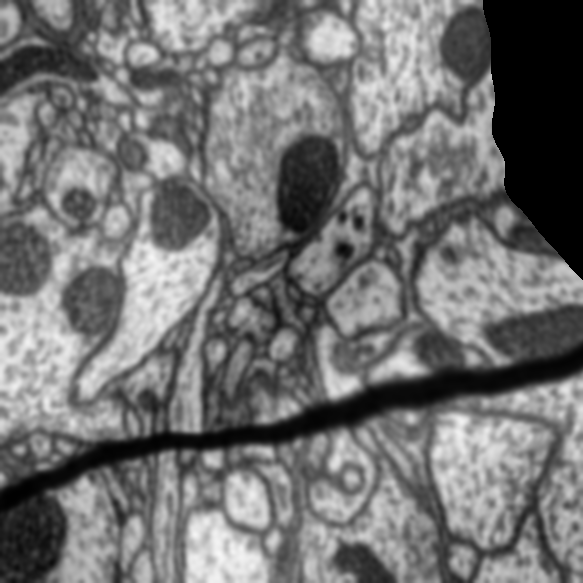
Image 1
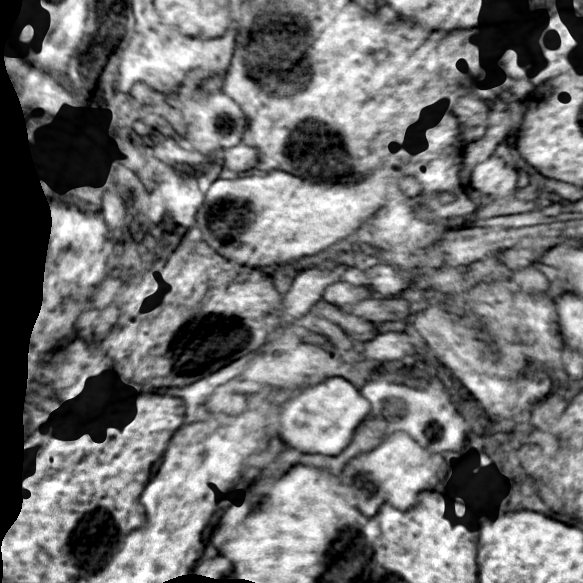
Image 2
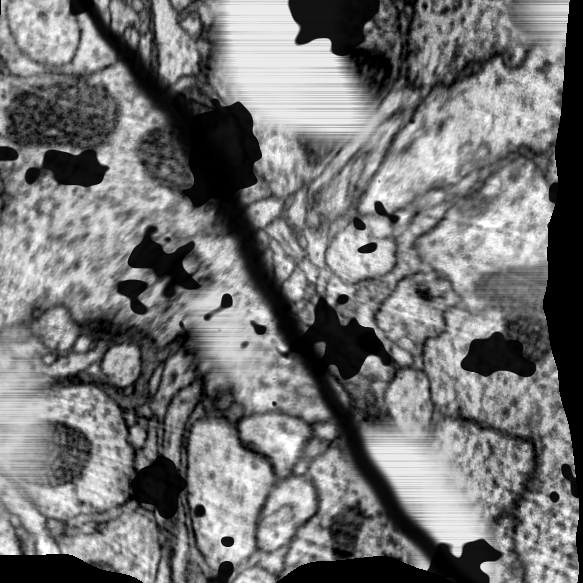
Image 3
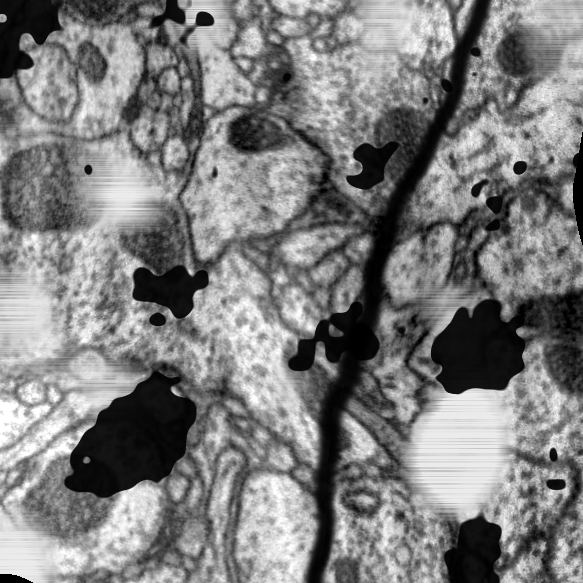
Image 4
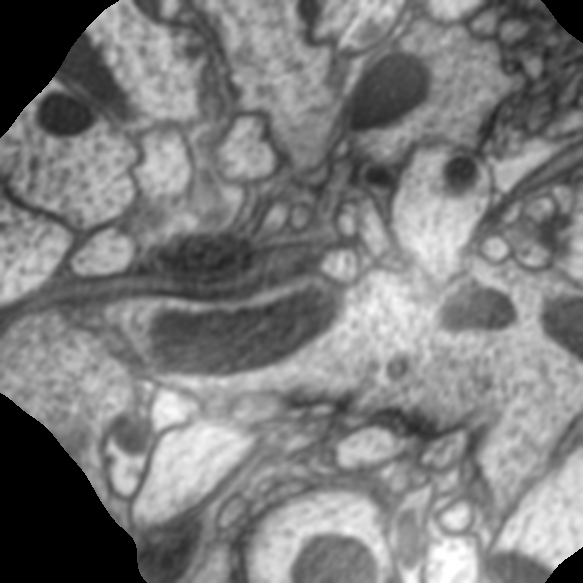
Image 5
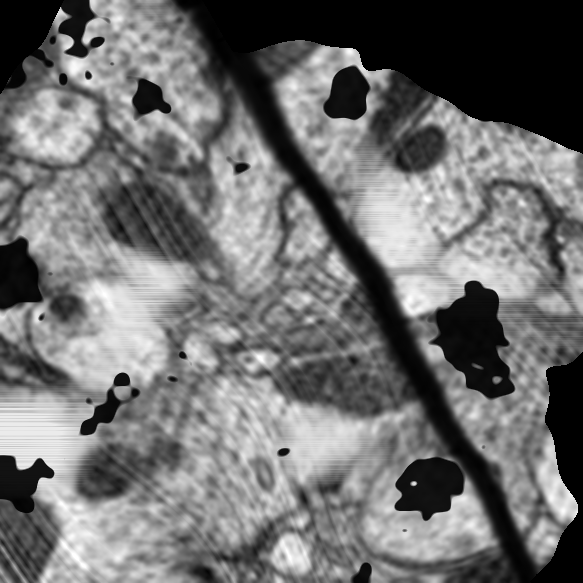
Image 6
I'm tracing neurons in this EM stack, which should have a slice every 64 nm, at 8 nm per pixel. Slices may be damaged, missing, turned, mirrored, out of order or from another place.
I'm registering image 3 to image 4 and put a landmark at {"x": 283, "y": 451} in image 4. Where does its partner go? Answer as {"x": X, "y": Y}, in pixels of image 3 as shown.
{"x": 224, "y": 385}

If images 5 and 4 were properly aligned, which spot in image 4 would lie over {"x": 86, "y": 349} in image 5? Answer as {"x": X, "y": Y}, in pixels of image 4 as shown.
{"x": 389, "y": 508}

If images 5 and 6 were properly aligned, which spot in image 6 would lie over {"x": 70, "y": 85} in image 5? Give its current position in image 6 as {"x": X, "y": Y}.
{"x": 413, "y": 122}

